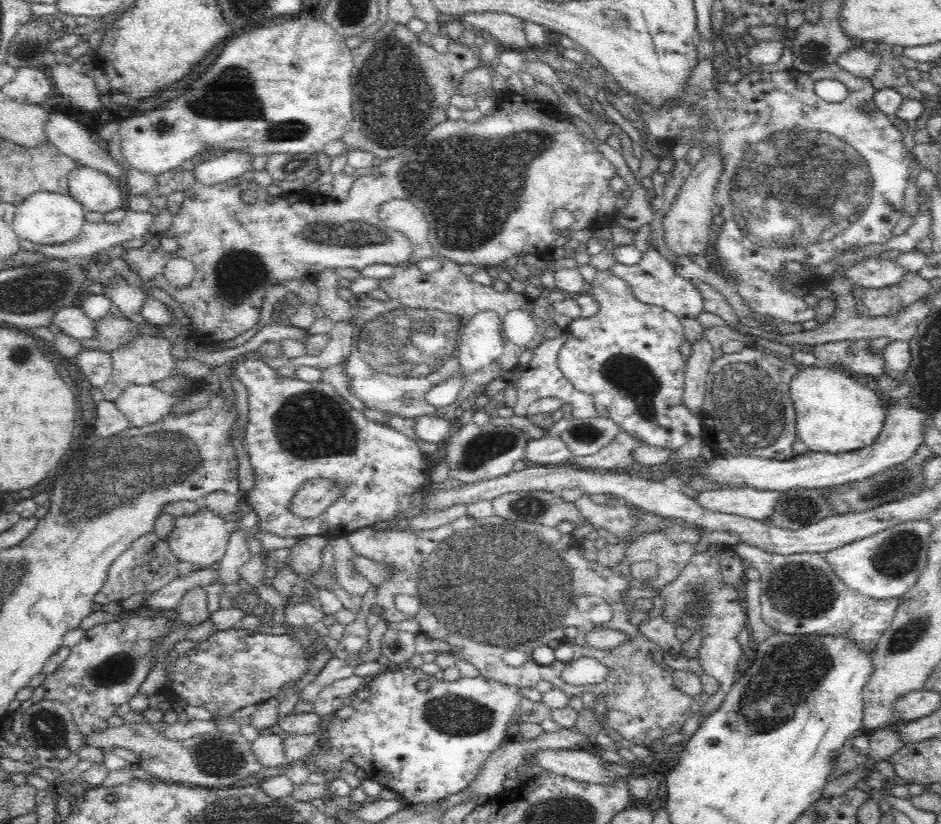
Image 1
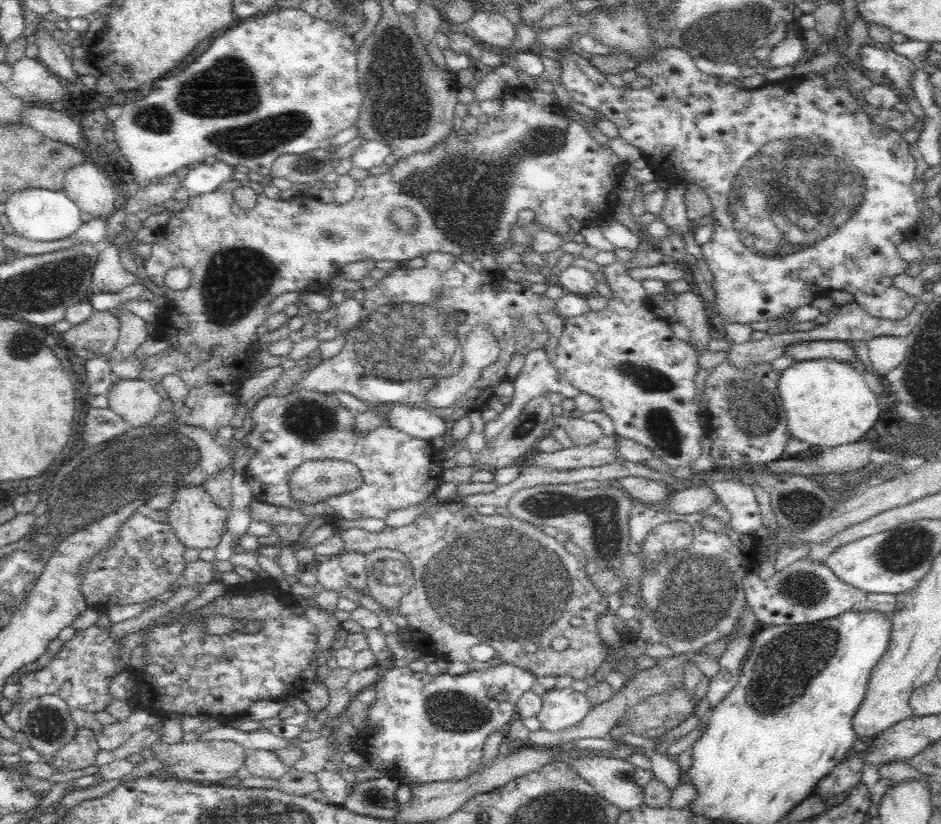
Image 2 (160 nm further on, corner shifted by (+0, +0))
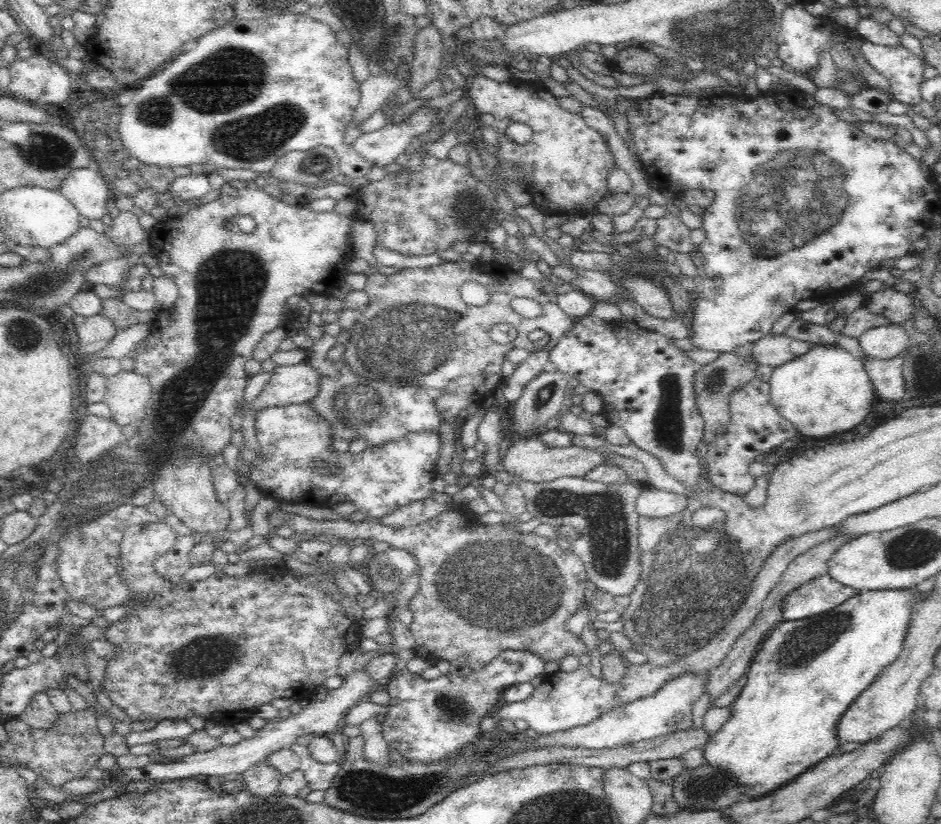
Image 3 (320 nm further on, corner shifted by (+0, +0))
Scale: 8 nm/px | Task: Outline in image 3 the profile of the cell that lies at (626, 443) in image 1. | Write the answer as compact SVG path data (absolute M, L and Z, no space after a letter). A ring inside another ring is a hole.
M536 434L521 436L508 446L506 453L501 457L501 468L512 476L531 483L545 483L560 477L584 477L594 466L607 462L594 449L586 449L573 444L569 447L548 446Z

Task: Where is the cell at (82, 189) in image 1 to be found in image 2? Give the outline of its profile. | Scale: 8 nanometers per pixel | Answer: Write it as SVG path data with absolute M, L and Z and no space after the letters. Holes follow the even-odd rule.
M91 161L66 172L63 191L93 218L107 218L117 209L118 190L112 181Z

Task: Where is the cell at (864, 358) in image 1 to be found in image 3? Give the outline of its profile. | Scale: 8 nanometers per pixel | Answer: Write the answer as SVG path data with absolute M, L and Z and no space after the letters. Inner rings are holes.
M772 332L753 342L750 352L757 365L777 367L796 356L806 354L812 346L814 343Z

